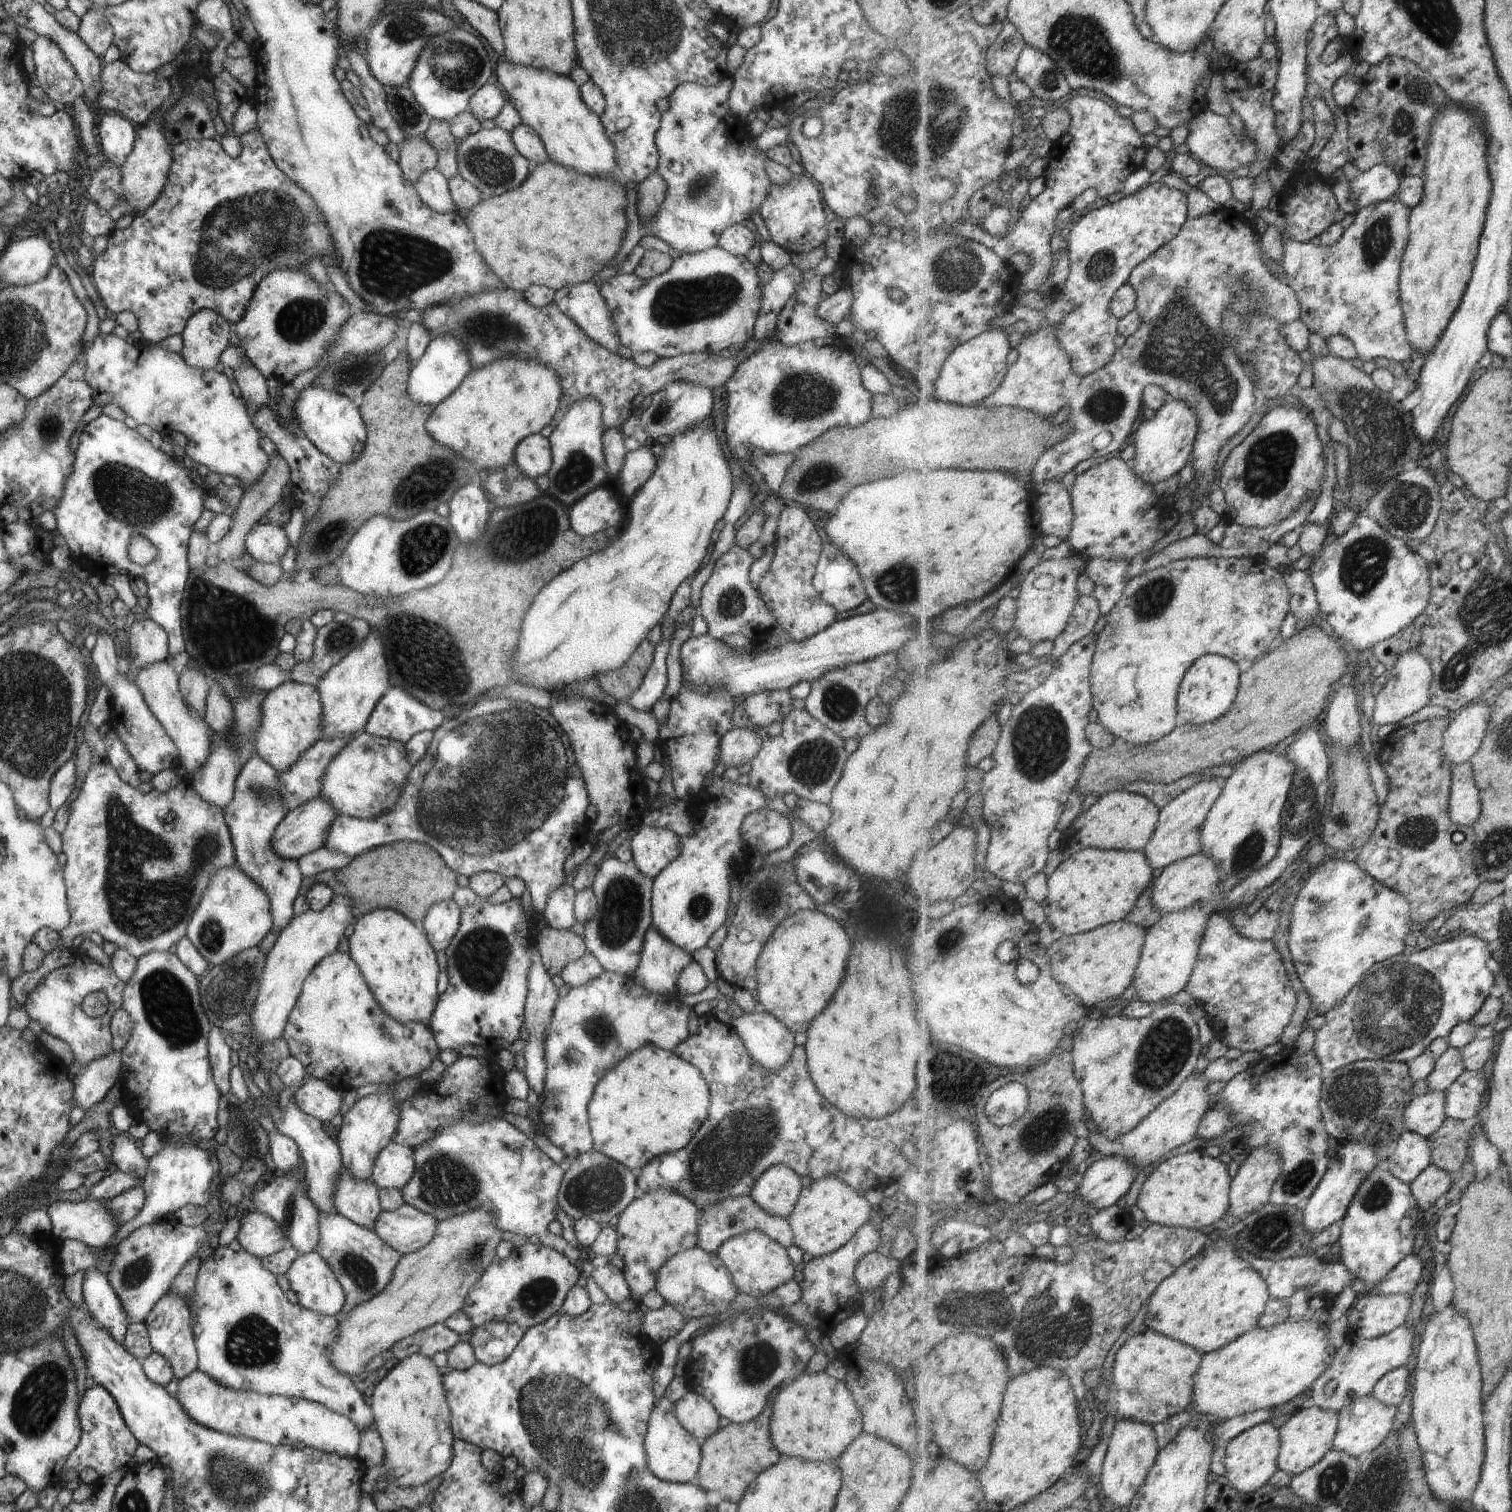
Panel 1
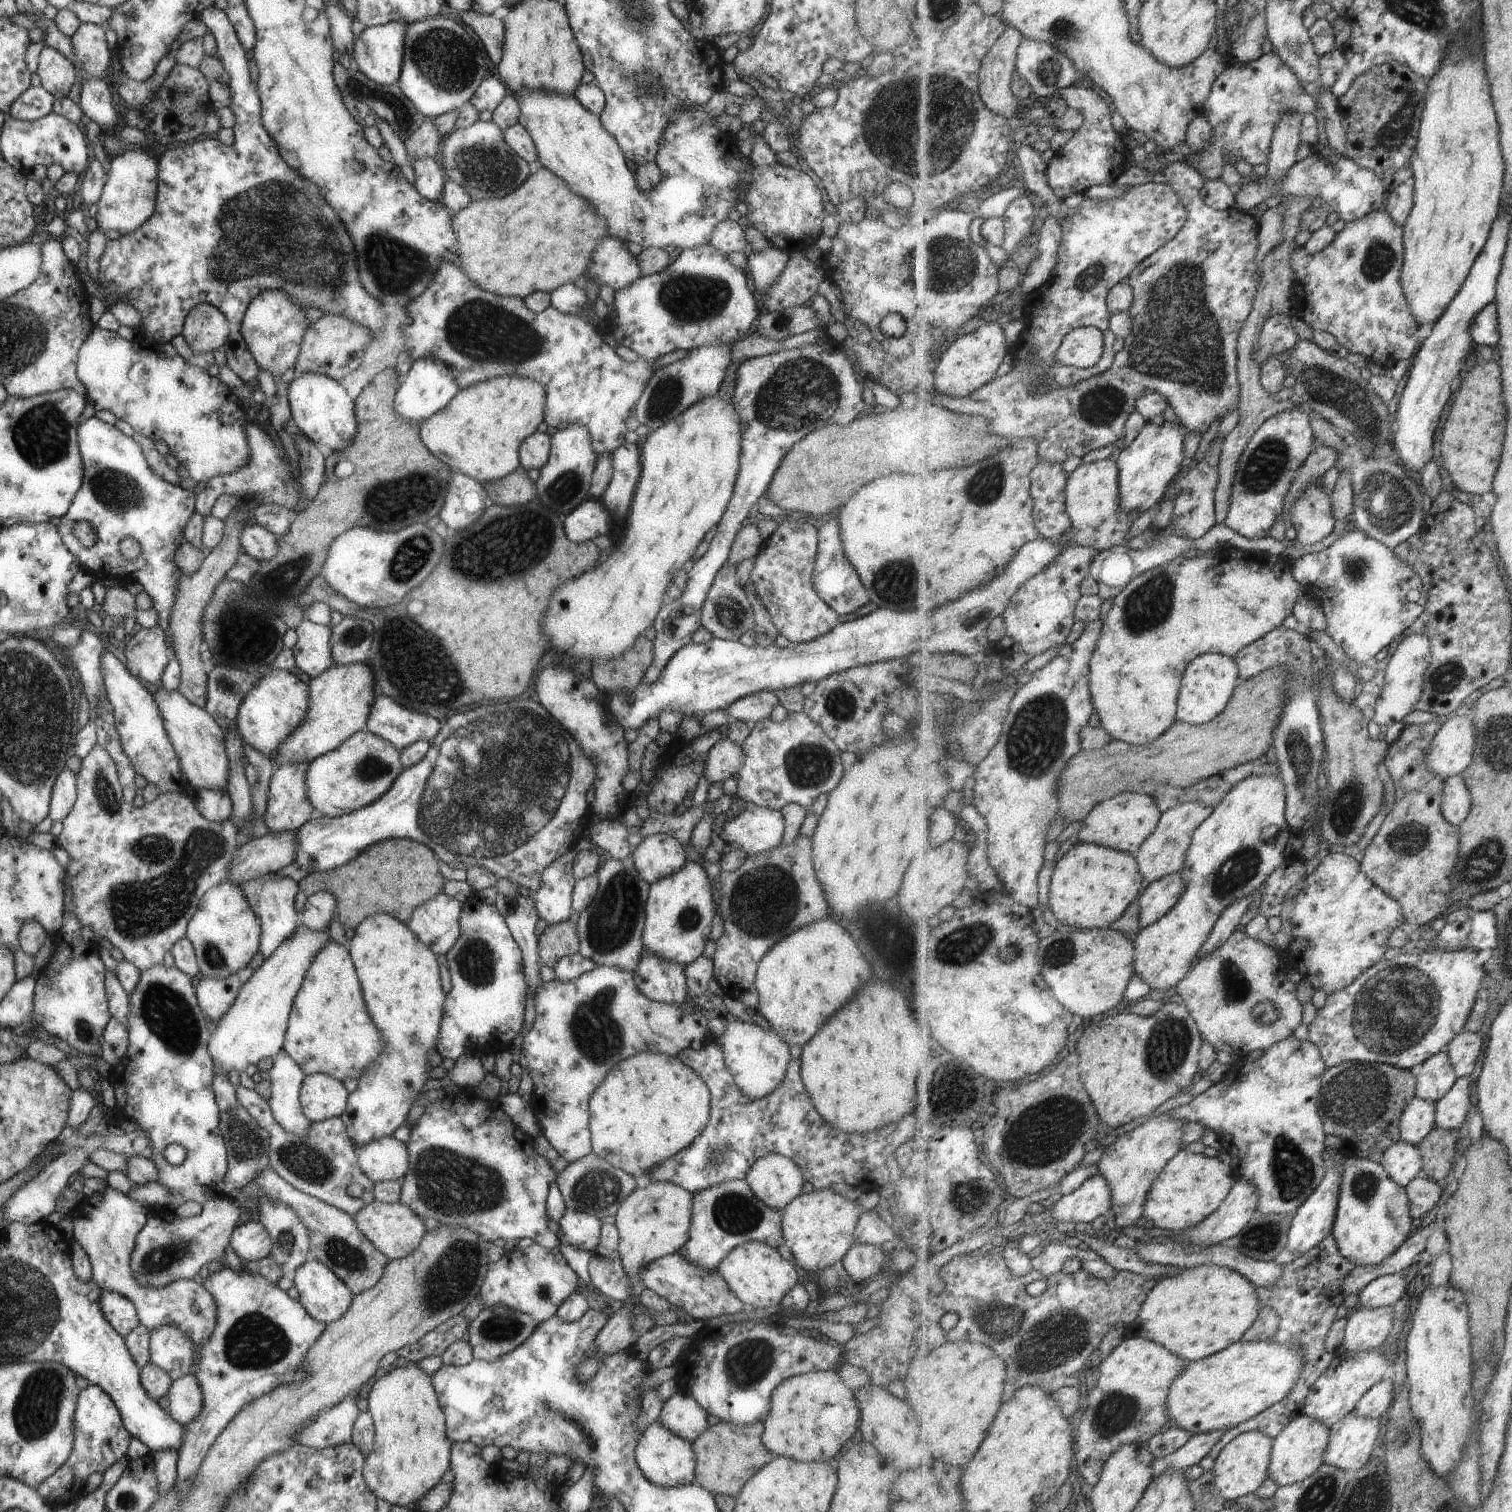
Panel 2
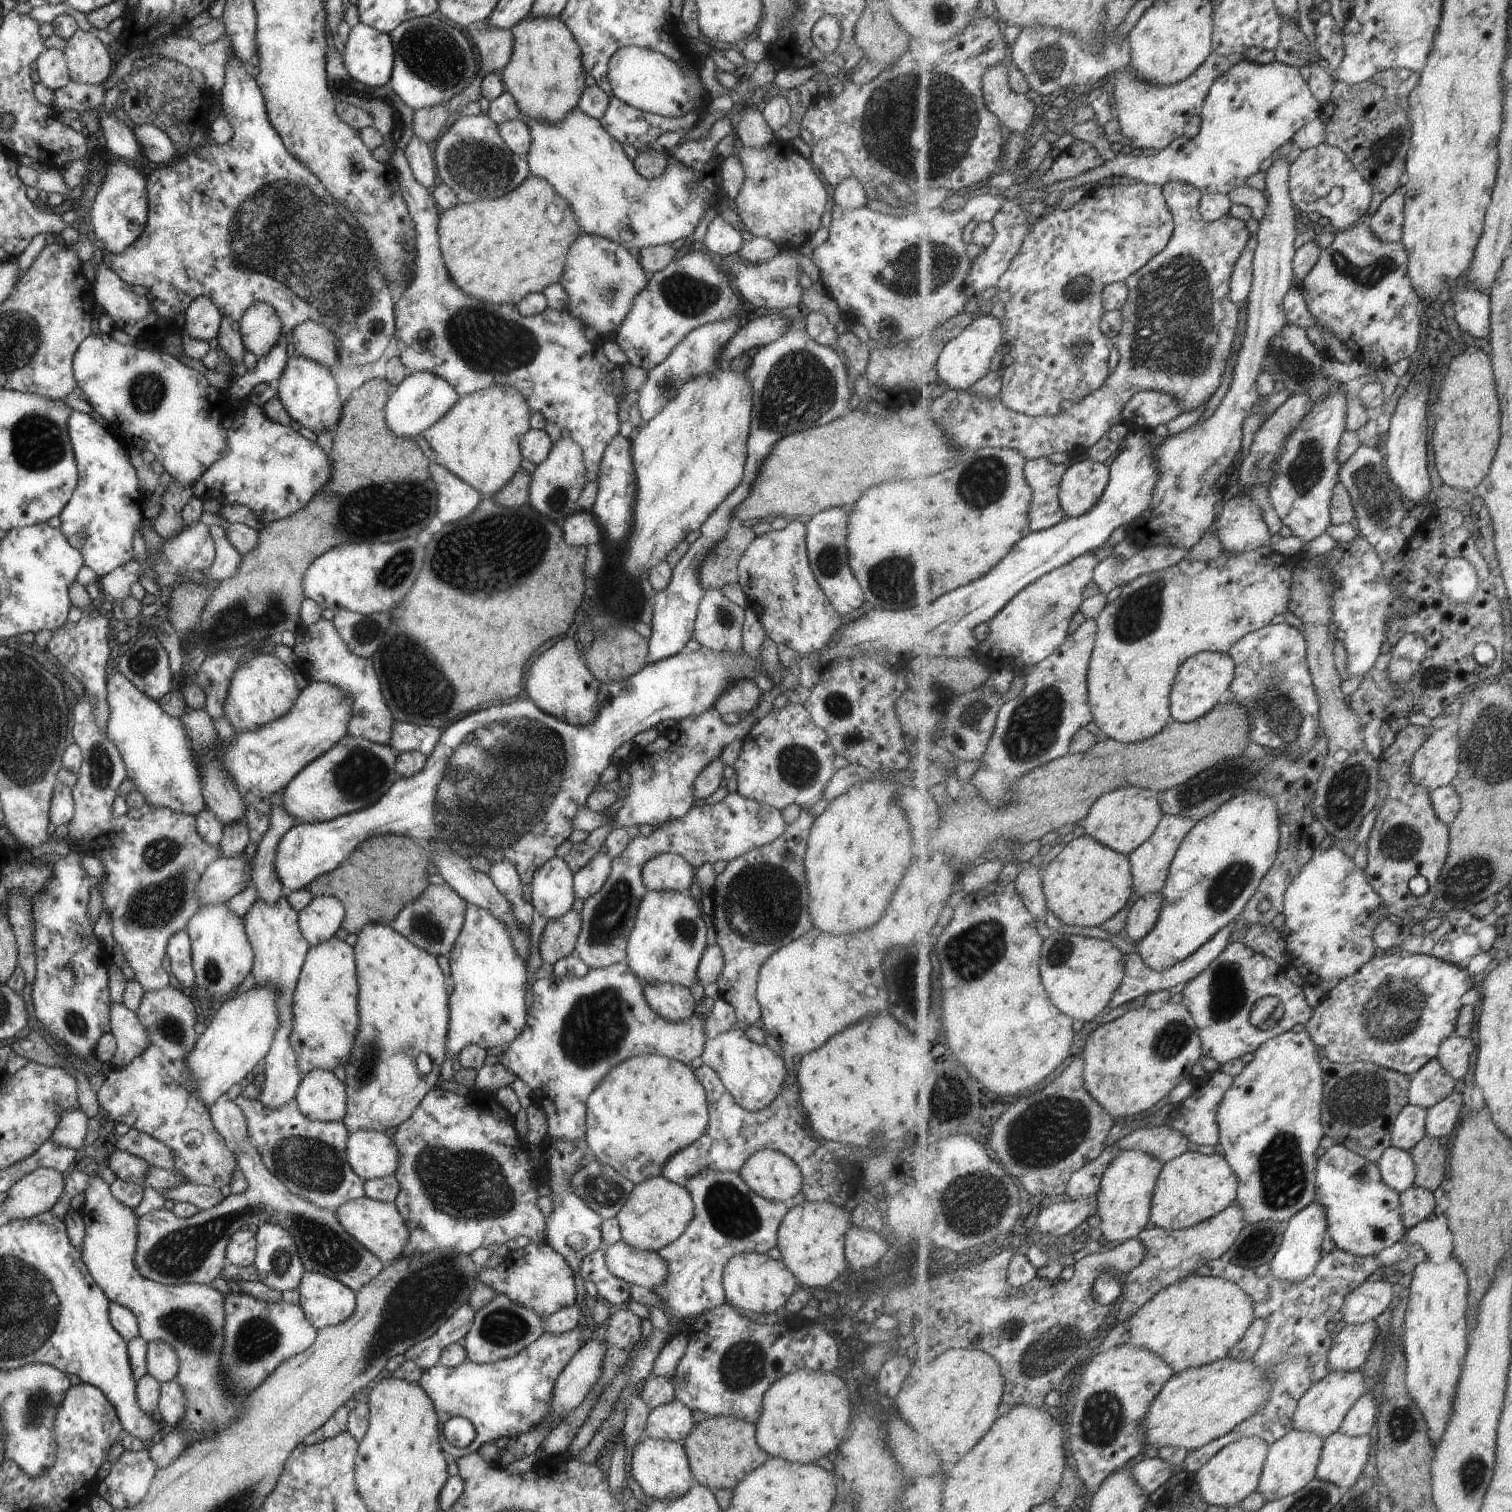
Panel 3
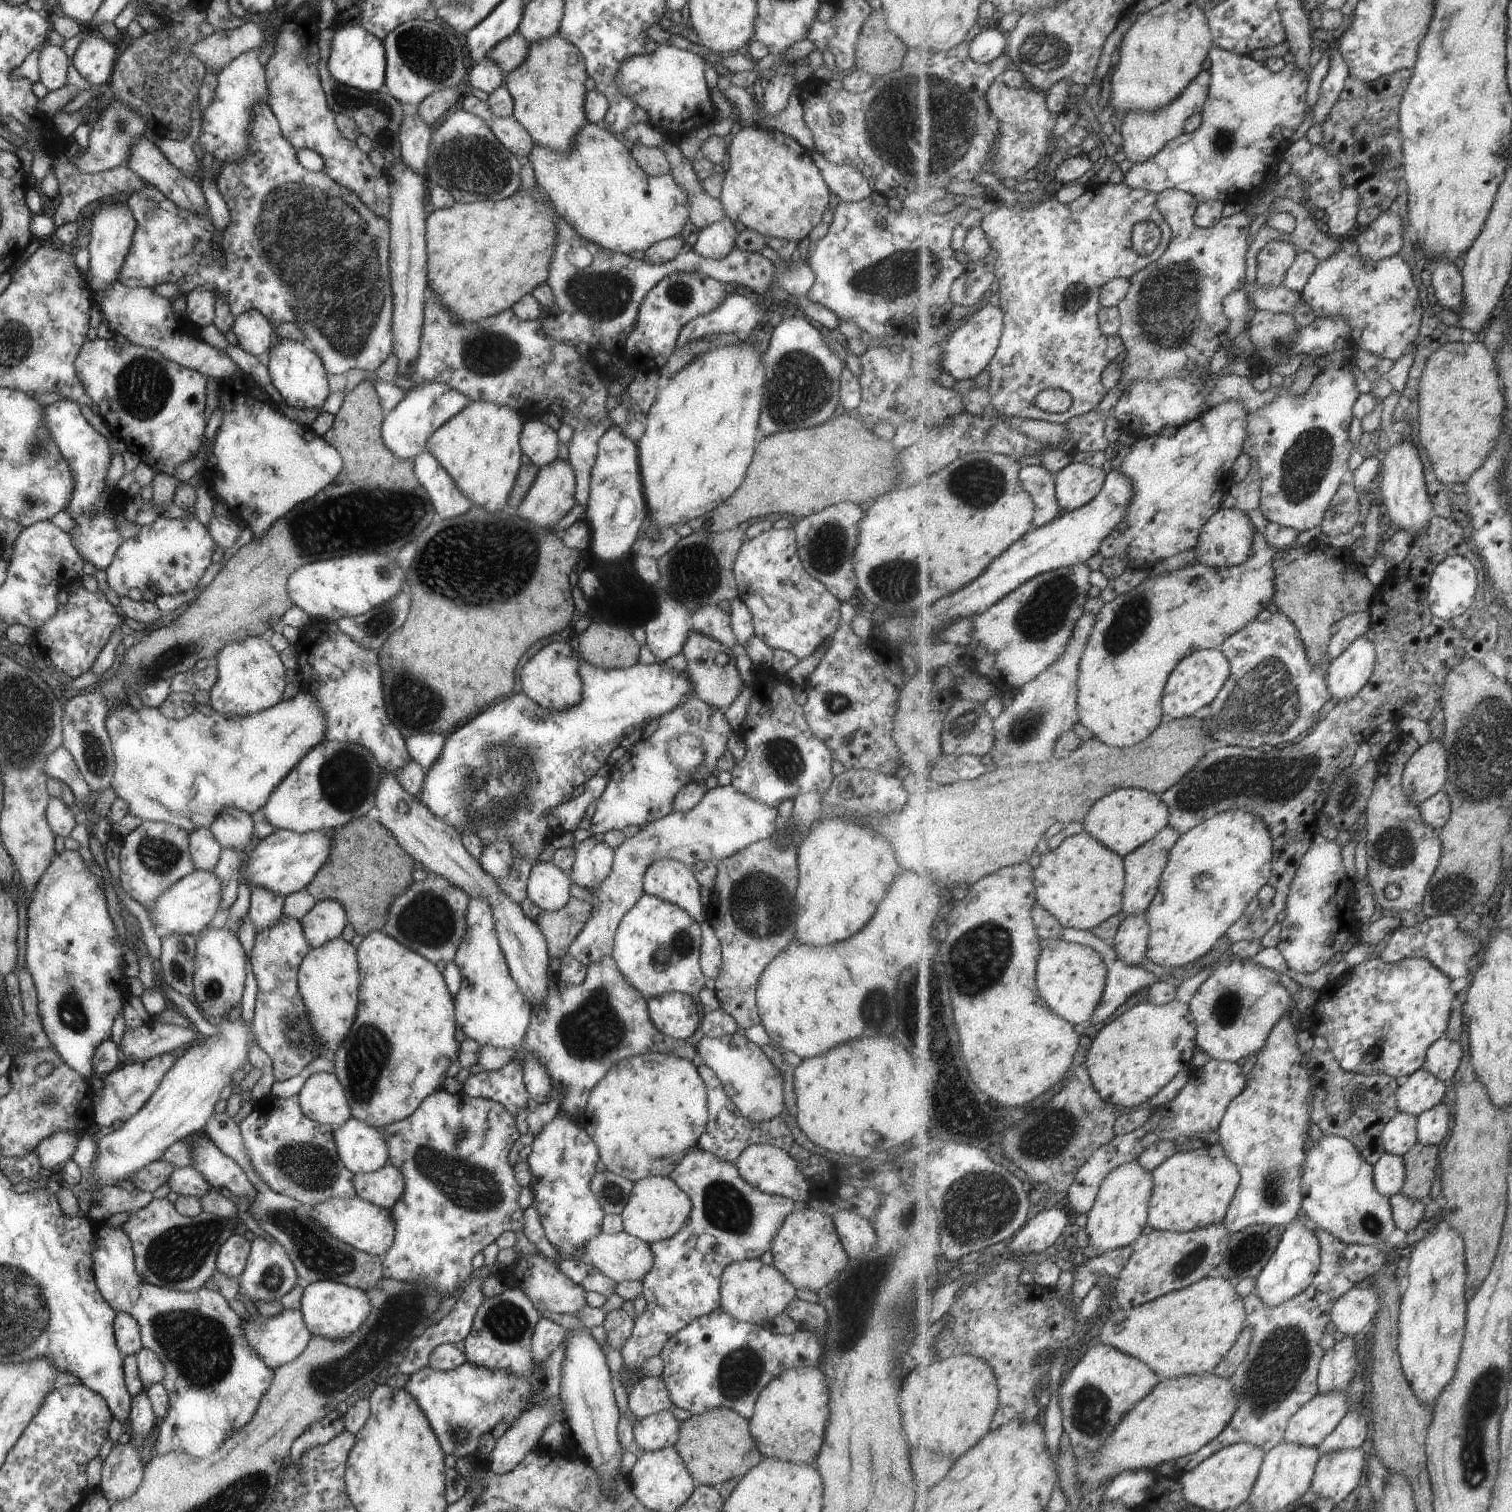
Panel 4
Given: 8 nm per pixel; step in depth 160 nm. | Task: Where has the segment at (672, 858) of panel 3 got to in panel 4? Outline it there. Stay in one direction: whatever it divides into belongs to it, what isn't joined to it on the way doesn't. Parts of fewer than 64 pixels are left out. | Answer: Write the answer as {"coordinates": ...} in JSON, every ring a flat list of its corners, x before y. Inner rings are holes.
{"coordinates":[[659,859,647,866,642,889,651,896,676,904,685,910,695,922,705,920,704,905,700,901,697,883,690,872,679,861]]}

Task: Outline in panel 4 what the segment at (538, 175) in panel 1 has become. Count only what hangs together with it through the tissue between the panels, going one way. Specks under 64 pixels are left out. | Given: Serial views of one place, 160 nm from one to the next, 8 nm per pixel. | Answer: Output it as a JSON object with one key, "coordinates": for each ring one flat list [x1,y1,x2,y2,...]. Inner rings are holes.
{"coordinates":[[538,186,533,190,517,189,513,194,493,202,492,200,475,201,472,203,453,203,444,209,431,209,426,218,426,277,433,298,437,299,449,312,458,316,462,321,478,321,483,317,490,317,505,309,510,309,523,295,541,284,548,275,550,258,556,245,556,218,559,218,549,198,543,194]]}

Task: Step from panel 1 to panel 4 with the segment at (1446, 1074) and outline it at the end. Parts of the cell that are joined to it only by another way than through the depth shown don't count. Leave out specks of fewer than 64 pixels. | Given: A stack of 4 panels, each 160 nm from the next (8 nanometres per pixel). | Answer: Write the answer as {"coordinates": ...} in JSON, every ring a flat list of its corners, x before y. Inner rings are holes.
{"coordinates":[[1420,1068,1401,1081,1400,1090,1397,1091,1398,1107,1403,1112,1419,1116,1443,1102,1447,1094,1445,1084,1429,1069]]}

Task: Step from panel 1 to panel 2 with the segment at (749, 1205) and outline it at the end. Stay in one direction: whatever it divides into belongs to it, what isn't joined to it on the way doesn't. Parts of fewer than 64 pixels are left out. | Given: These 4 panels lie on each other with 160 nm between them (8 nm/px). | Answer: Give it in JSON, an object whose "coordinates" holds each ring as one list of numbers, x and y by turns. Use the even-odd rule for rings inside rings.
{"coordinates":[[726,1180,692,1194,688,1239,675,1253,714,1274,716,1264,734,1246,745,1241,757,1241,773,1248,783,1245,781,1218,782,1211,763,1204,744,1180]]}

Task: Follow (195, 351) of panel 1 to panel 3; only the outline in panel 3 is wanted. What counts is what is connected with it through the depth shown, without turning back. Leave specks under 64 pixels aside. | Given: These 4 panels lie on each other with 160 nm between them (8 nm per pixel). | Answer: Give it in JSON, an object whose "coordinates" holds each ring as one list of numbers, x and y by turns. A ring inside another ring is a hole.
{"coordinates":[[198,296,184,310,184,323,180,333,208,342,211,338,216,338,221,317,219,309,207,297]]}

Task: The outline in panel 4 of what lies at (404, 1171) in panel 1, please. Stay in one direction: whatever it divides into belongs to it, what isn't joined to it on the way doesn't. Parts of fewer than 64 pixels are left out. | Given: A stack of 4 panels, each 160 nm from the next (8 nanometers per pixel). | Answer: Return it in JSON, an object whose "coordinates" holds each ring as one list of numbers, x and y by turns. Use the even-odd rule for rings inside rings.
{"coordinates":[[350,1116,332,1135,340,1161,353,1174,372,1173,388,1163,384,1136,375,1127]]}

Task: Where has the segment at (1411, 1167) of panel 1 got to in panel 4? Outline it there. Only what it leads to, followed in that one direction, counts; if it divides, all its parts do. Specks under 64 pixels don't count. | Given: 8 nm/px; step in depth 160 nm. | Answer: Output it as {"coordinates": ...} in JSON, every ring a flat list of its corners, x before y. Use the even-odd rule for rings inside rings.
{"coordinates":[[1386,1152,1381,1160,1374,1164,1374,1179,1378,1191,1391,1198,1404,1190,1406,1164,1404,1157]]}

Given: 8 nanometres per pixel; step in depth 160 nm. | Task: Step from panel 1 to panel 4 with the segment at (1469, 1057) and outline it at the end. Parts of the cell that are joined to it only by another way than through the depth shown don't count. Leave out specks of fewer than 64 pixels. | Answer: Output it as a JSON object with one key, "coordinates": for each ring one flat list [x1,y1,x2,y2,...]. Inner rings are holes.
{"coordinates":[[1445,1036,1428,1050,1428,1058,1424,1067,1436,1077,1448,1083,1459,1070,1463,1062,1463,1048,1459,1041]]}

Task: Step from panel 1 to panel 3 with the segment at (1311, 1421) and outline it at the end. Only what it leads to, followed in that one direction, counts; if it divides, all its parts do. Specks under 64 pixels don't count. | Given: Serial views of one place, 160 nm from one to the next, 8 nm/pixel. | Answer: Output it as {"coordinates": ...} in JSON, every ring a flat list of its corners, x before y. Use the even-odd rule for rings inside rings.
{"coordinates":[[1293,1429,1276,1443,1269,1445,1268,1460,1260,1480,1261,1491,1268,1502,1295,1494,1303,1490,1312,1480,1318,1478,1324,1440,1317,1434,1303,1429]]}

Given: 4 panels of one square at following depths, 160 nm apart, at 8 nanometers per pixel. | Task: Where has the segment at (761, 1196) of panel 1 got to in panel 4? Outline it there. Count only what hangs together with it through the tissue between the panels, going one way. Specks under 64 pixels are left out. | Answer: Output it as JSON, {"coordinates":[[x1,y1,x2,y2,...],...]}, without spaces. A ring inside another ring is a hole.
{"coordinates":[[759,1143,746,1146,733,1163,739,1176,758,1191,787,1197,793,1202,806,1202,811,1196,809,1191,811,1181,802,1175,798,1164,779,1147]]}

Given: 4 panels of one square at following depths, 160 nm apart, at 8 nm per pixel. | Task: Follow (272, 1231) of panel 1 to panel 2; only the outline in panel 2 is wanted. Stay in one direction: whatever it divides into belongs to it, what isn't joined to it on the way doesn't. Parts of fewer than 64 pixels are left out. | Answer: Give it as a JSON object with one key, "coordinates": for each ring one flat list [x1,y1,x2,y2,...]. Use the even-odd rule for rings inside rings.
{"coordinates":[[249,1221,235,1226,228,1244,242,1263,256,1261,270,1254,272,1242,265,1227,258,1221]]}

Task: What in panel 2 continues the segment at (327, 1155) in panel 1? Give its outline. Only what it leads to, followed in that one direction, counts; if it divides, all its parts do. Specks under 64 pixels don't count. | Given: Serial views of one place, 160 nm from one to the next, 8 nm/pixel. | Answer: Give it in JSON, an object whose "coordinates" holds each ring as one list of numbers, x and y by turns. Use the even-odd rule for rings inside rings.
{"coordinates":[[281,1051,275,1055,268,1070,271,1081,271,1098,268,1105,273,1118,281,1128,305,1136,312,1123,305,1118,298,1101,299,1089,305,1074,289,1055]]}

